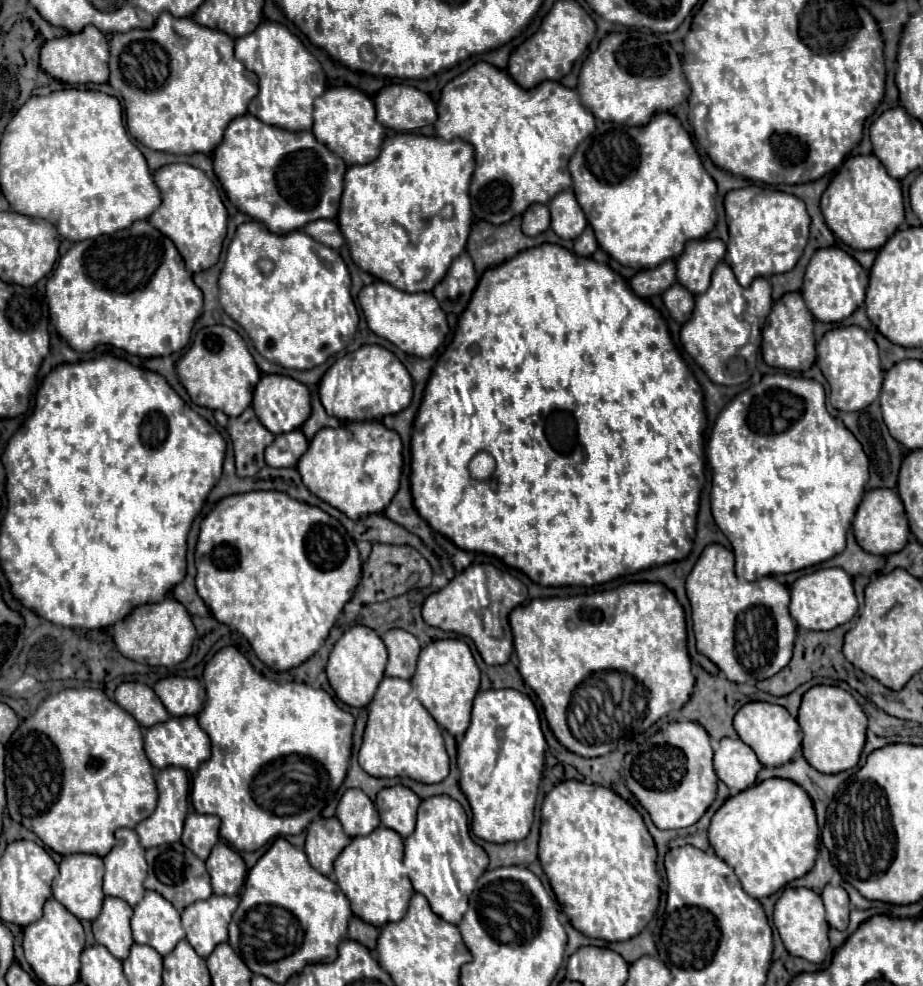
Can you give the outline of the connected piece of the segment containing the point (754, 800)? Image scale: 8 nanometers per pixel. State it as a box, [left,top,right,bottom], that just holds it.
[709,778,819,900]

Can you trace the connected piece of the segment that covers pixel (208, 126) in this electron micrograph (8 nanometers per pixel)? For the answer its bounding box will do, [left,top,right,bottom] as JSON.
[109,12,257,154]

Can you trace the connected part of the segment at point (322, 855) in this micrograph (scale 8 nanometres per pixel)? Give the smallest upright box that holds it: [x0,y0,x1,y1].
[305,818,351,876]

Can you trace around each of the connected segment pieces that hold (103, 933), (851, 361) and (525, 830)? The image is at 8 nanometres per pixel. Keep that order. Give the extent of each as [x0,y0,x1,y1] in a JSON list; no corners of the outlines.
[[93,898,133,960],[817,326,883,412],[457,690,547,844]]

